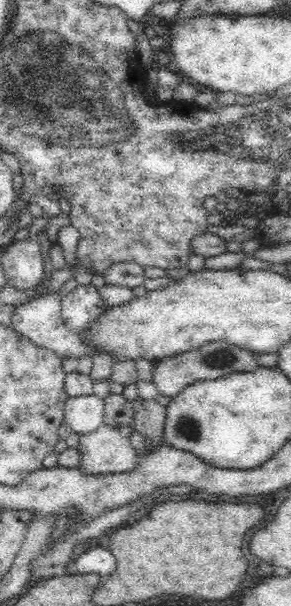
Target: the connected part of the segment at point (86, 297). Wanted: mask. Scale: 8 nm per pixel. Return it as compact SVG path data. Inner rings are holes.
M93 284L77 285L61 299L61 318L64 325L75 334L93 324L109 306L102 301L98 288Z

